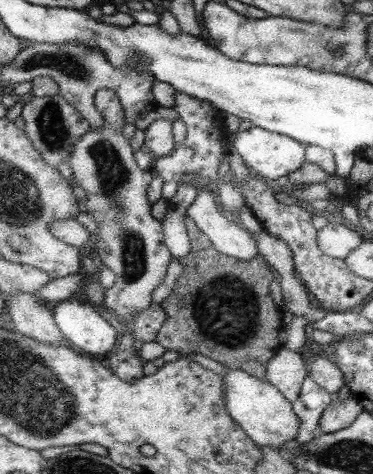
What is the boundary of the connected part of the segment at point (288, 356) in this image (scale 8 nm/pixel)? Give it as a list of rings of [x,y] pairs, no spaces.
[[[280,346],[267,362],[266,381],[293,403],[297,401],[302,383],[308,377],[306,367],[299,352]]]

